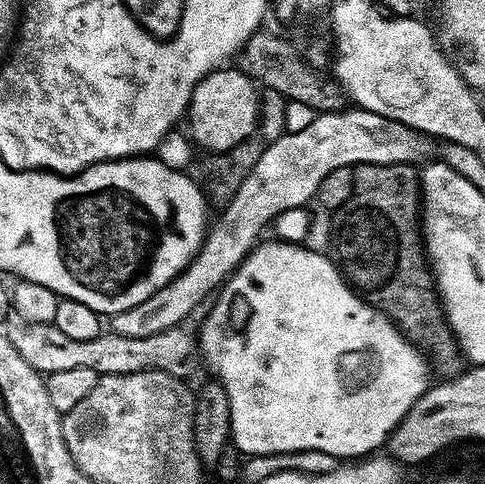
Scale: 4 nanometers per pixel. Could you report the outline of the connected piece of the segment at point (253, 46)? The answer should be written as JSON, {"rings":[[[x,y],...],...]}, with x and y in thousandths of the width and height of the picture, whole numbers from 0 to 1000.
{"rings":[[[536,60],[513,76],[501,103],[489,116],[489,130],[497,145],[528,174],[544,171],[561,180],[586,207],[619,211],[637,217],[656,231],[701,229],[711,221],[711,196],[689,169],[672,171],[623,112],[619,116],[573,70],[559,70],[548,60]]]}

